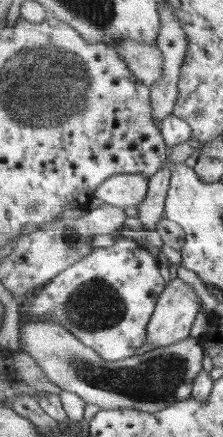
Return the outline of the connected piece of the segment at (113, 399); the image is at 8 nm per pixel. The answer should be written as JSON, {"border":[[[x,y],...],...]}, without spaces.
{"border":[[[24,315],[21,316],[24,322],[21,323],[21,344],[23,347],[21,351],[27,352],[30,354],[37,362],[38,365],[44,370],[44,373],[48,376],[48,379],[55,383],[62,389],[62,391],[70,391],[70,393],[76,393],[76,395],[80,395],[86,404],[95,404],[101,410],[113,410],[116,408],[134,408],[140,411],[156,413],[156,411],[162,411],[166,409],[166,407],[170,407],[174,402],[177,400],[186,401],[187,399],[193,398],[193,382],[195,377],[201,372],[202,370],[202,357],[204,357],[205,349],[201,344],[200,337],[188,337],[179,341],[178,343],[174,343],[169,346],[157,346],[154,349],[150,350],[147,353],[137,355],[132,358],[126,358],[124,360],[111,362],[105,360],[98,352],[94,351],[90,346],[86,345],[79,337],[76,337],[74,333],[72,333],[67,327],[64,327],[60,322],[57,322],[54,318],[36,318],[36,315],[32,315],[32,318]]]}

